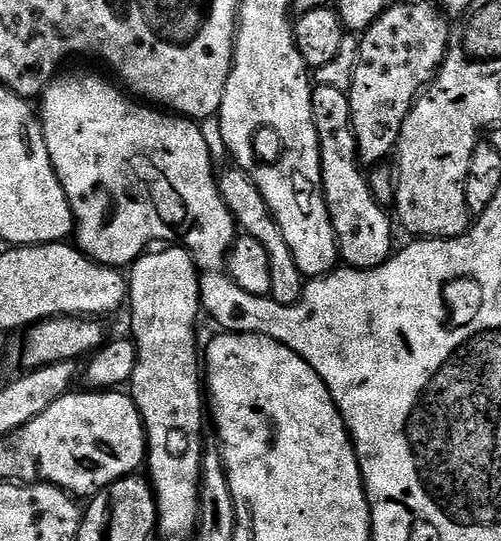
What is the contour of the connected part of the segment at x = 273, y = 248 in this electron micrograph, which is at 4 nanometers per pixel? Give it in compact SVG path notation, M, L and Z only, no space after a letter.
M238 169L230 170L218 176L219 191L232 217L235 218L238 230L261 241L261 245L265 245L265 251L269 253L269 289L271 290L269 297L288 307L290 303L297 302L301 297L305 276L301 273L301 269L297 269L297 261L293 261L293 253L289 253L289 245L285 245L285 237L281 237L281 229L275 224L269 205L265 197L261 197L250 174Z

